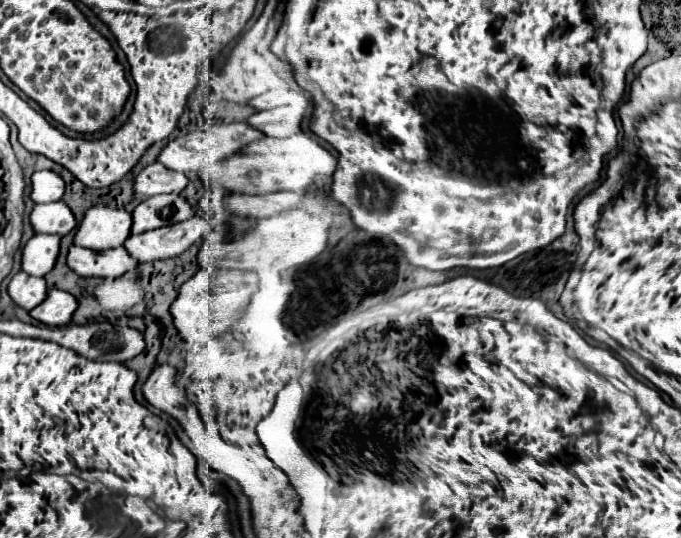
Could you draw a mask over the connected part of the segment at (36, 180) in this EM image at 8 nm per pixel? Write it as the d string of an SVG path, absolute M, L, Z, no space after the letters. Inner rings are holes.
M39 170L31 176L29 198L35 204L57 202L57 200L61 200L63 192L65 192L65 182L61 180L59 174L55 174L51 170Z

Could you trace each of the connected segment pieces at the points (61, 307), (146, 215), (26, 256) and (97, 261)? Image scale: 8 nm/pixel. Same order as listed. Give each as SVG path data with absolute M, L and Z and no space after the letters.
M49 290L47 300L35 306L29 314L47 326L67 326L75 310L77 302L71 294L63 290Z
M179 194L151 196L133 210L131 234L141 234L161 226L171 226L191 216L193 216L193 210Z
M35 234L21 248L21 270L31 276L45 276L59 254L61 236Z
M71 246L67 254L67 266L83 278L119 278L135 268L137 262L127 254L125 248L95 252L89 248Z

